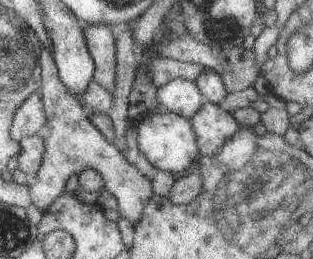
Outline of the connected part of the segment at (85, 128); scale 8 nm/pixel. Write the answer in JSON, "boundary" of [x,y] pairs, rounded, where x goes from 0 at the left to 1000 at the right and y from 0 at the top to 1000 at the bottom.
{"boundary":[[[131,181],[125,197],[125,259],[131,259],[131,328],[125,328],[125,382],[137,405],[144,444],[144,537],[137,537],[137,622],[125,637],[125,660],[112,668],[112,699],[93,714],[93,776],[112,807],[131,822],[157,799],[157,784],[208,737],[208,714],[227,676],[252,676],[265,653],[297,653],[329,691],[329,730],[348,737],[374,768],[374,822],[387,846],[406,846],[419,876],[450,838],[457,792],[489,753],[482,699],[470,699],[425,637],[412,637],[387,591],[361,568],[361,552],[342,552],[335,529],[297,490],[297,475],[265,436],[252,390],[214,359],[201,320],[188,313],[182,266],[169,251],[163,205]]]}

